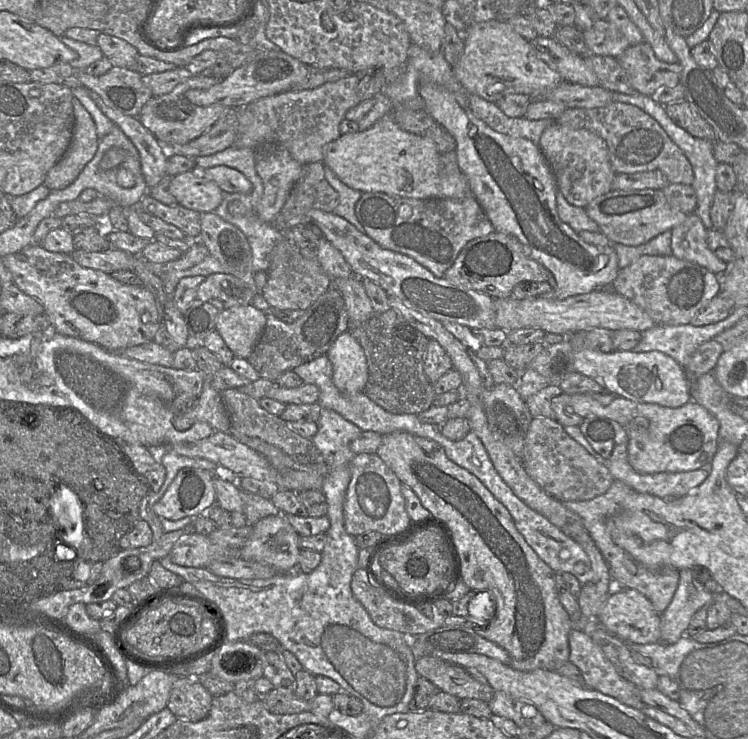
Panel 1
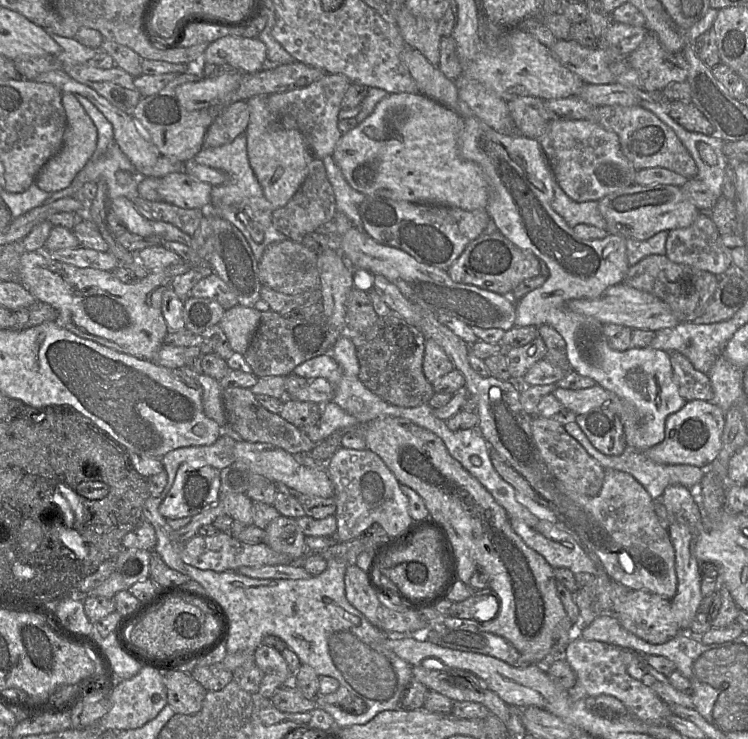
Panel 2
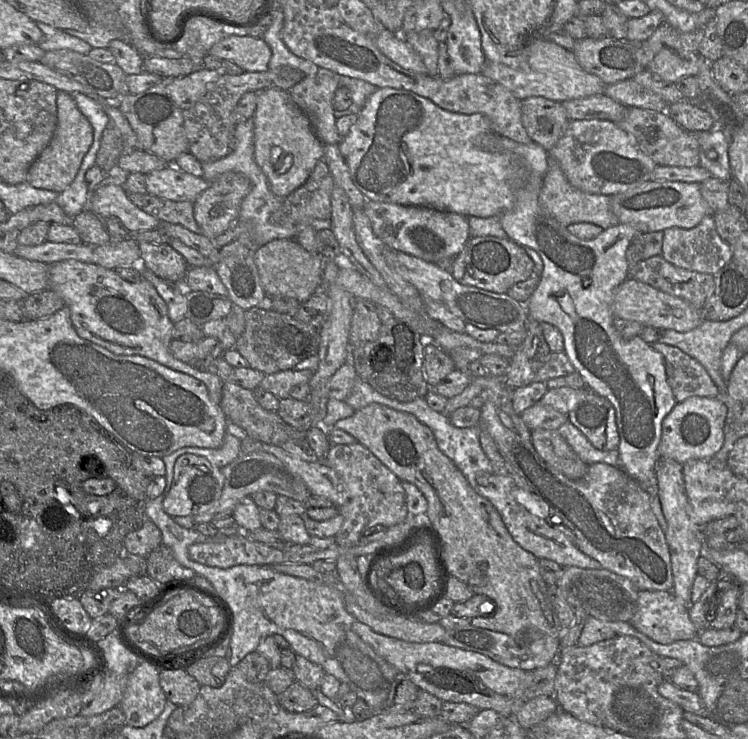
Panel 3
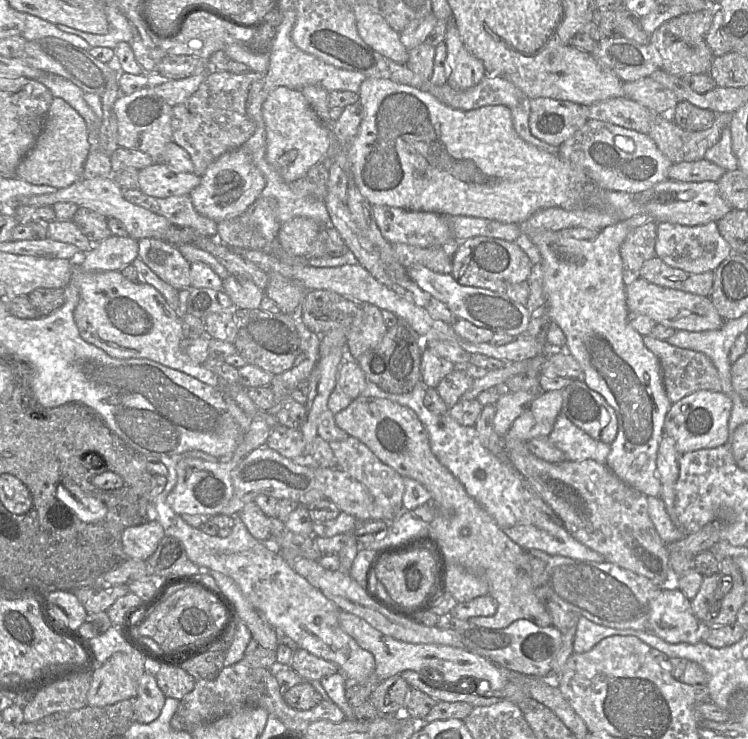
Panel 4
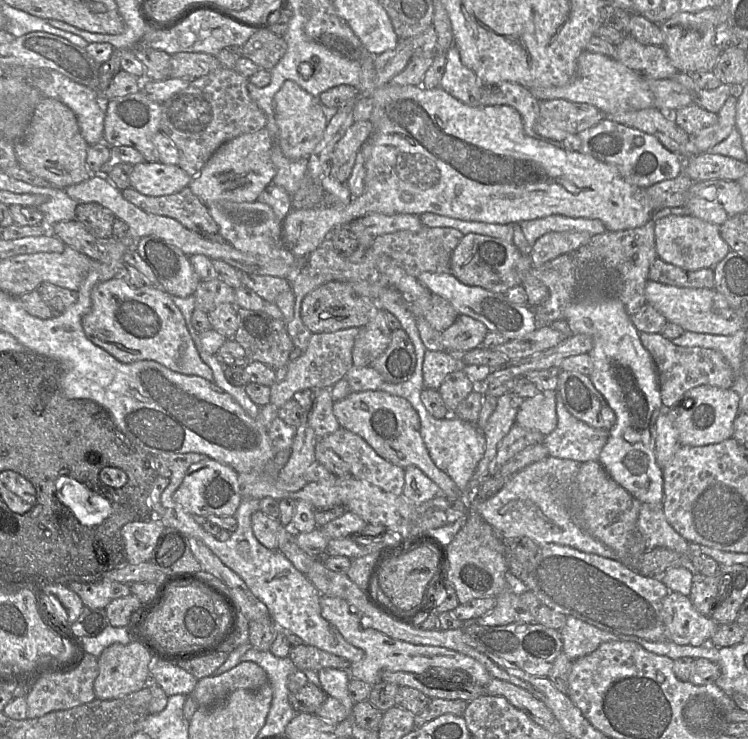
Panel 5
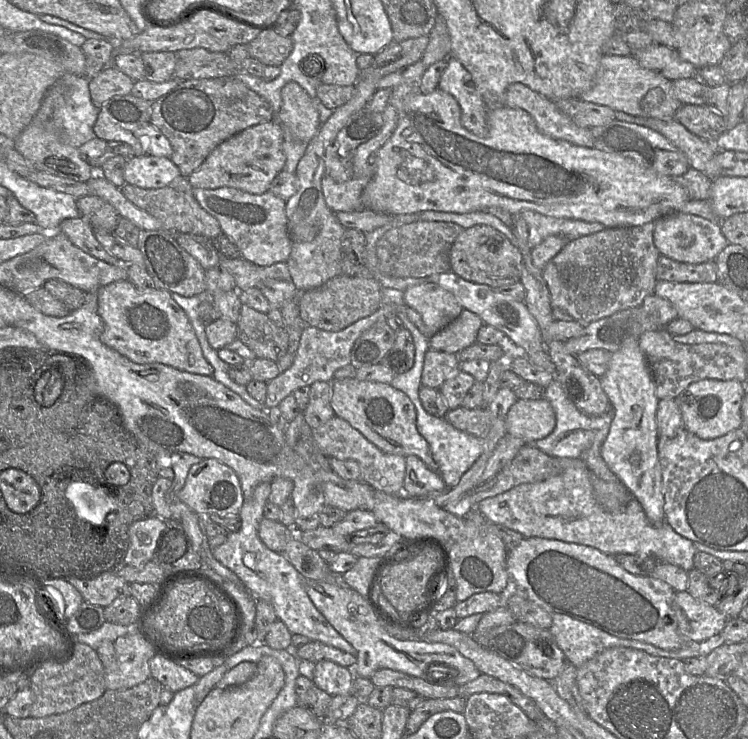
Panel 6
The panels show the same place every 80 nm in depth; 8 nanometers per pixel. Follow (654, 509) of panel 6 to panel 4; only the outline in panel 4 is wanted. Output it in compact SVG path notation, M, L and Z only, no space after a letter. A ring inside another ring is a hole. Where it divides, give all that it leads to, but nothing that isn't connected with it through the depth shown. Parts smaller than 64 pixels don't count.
M636 215L601 230L594 240L561 239L557 233L542 230L529 235L538 248L544 266L544 292L548 302L549 316L566 337L566 351L581 365L584 382L598 392L615 410L618 432L611 444L606 465L623 482L647 497L660 497L662 484L657 475L657 453L664 436L664 422L672 403L664 384L661 364L643 343L641 336L628 323L623 283L623 263L620 247L627 235L646 222L653 221L648 215Z

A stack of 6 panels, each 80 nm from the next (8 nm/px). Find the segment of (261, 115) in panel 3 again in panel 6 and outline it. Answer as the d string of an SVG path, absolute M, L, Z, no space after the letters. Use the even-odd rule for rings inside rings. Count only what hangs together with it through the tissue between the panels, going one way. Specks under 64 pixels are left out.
M294 81L284 85L281 90L281 99L280 124L282 127L288 128L294 138L309 143L322 125L313 99Z

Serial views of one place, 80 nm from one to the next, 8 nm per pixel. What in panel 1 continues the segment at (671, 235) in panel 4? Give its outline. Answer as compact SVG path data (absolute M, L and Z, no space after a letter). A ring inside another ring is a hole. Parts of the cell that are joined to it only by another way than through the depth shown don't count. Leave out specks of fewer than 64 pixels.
M695 214L674 227L671 236L672 255L678 259L698 264L717 276L724 273L727 263L720 260L708 247L708 230Z

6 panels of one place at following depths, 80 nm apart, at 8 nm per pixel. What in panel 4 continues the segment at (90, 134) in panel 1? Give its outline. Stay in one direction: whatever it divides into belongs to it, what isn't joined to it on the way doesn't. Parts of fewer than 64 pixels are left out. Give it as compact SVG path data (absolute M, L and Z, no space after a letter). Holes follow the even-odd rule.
M54 97L43 129L33 148L21 160L16 177L37 185L66 188L83 178L85 160L90 152L90 134L84 118L65 100Z

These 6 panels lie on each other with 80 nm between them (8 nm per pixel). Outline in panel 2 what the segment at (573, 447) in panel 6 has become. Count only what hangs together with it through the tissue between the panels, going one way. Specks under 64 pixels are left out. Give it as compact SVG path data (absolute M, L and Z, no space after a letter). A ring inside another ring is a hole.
M575 422L563 425L566 432L577 440L587 451L587 453L597 460L605 469L615 469L632 475L649 493L652 499L661 500L661 496L666 487L670 485L681 485L693 492L699 487L700 482L705 474L705 468L699 468L687 464L661 464L647 458L644 452L638 451L631 447L626 447L625 451L620 455L606 455L598 451L581 428Z

